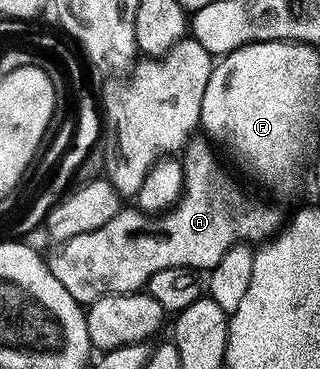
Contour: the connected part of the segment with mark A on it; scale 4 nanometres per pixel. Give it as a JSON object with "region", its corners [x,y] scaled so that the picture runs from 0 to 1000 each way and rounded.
{"region":[[[644,374],[597,377],[566,415],[575,504],[569,531],[553,553],[522,575],[459,580],[434,575],[428,561],[384,561],[325,612],[288,623],[275,634],[238,634],[238,645],[203,653],[169,696],[153,696],[150,713],[163,743],[188,762],[188,775],[225,797],[244,821],[278,829],[319,802],[363,791],[425,791],[453,783],[459,764],[488,743],[488,732],[525,732],[525,721],[588,721],[622,732],[653,732],[700,699],[700,688],[731,661],[772,656],[831,656],[884,615],[888,593],[844,553],[819,542],[791,542],[756,509],[681,447],[669,425],[672,404]]]}

